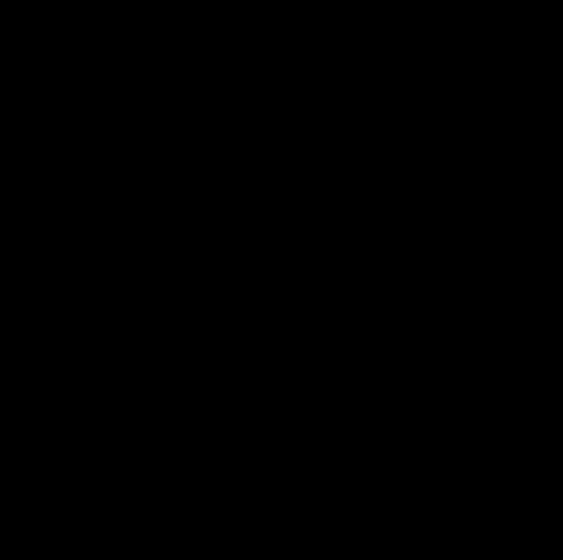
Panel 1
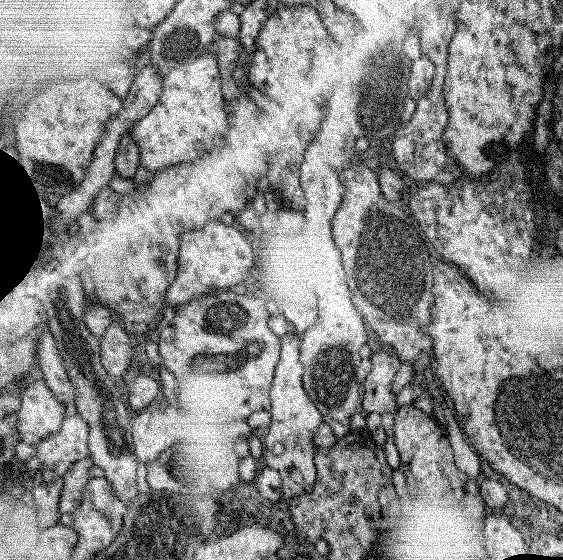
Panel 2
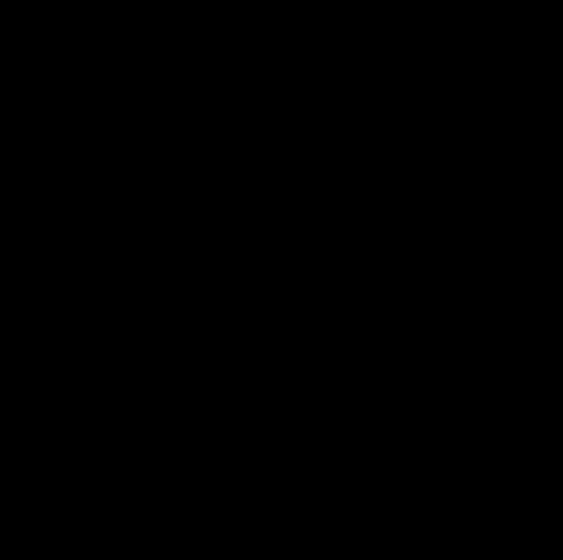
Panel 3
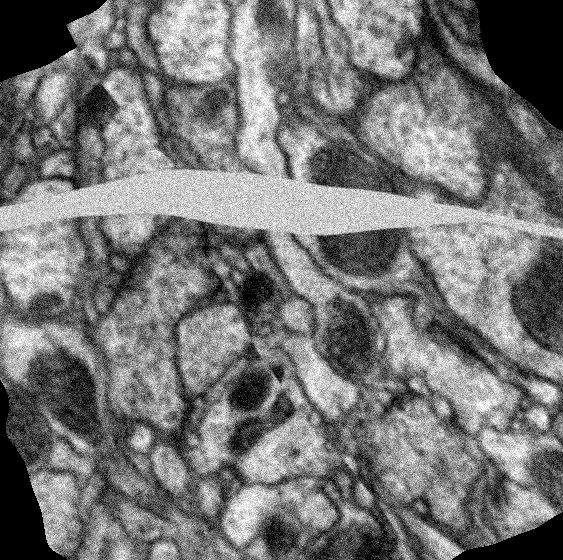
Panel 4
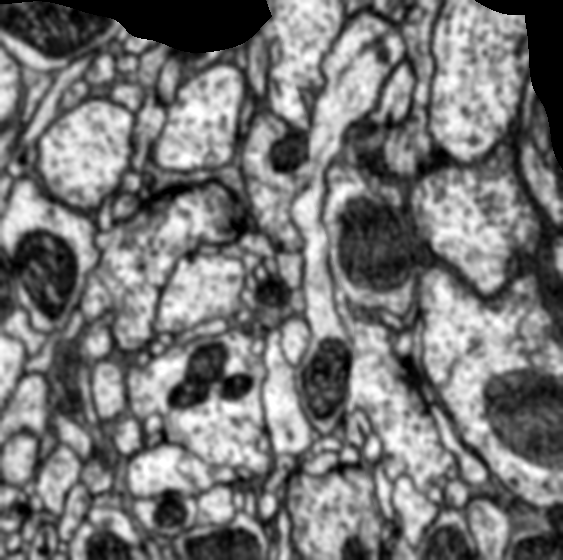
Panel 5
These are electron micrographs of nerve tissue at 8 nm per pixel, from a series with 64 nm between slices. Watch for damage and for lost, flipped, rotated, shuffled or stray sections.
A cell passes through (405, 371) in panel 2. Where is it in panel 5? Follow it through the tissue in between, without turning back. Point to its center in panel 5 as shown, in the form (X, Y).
(403, 348)

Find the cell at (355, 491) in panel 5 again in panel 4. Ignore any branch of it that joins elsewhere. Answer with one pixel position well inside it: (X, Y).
(413, 455)

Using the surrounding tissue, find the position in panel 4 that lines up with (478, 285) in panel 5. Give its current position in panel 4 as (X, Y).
(464, 196)

